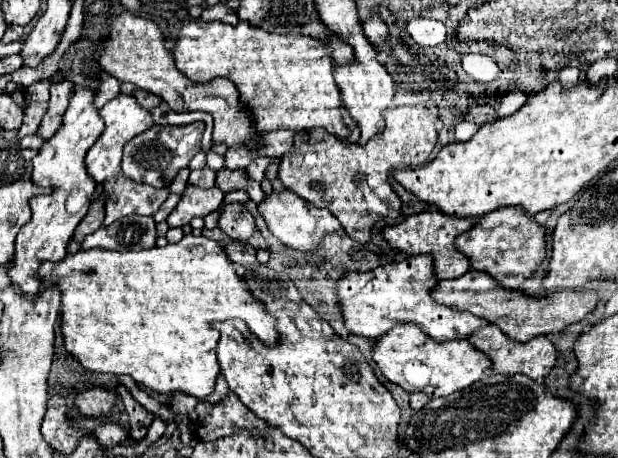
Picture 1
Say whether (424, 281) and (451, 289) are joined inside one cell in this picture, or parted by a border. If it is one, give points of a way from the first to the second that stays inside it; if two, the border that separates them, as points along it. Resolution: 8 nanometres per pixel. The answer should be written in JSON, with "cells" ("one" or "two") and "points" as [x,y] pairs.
{"cells":"two","points":[[439,281],[432,292],[436,302],[447,307],[457,308],[459,311],[471,312],[471,315],[479,316],[479,319],[486,319],[489,323]]}

